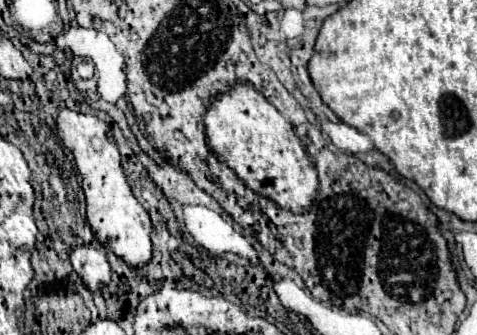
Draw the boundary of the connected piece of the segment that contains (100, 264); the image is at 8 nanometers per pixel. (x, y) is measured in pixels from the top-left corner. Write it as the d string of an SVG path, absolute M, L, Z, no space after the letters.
M93 244L75 248L71 252L71 264L87 290L97 292L109 284L111 266L107 262L105 252L97 250Z

